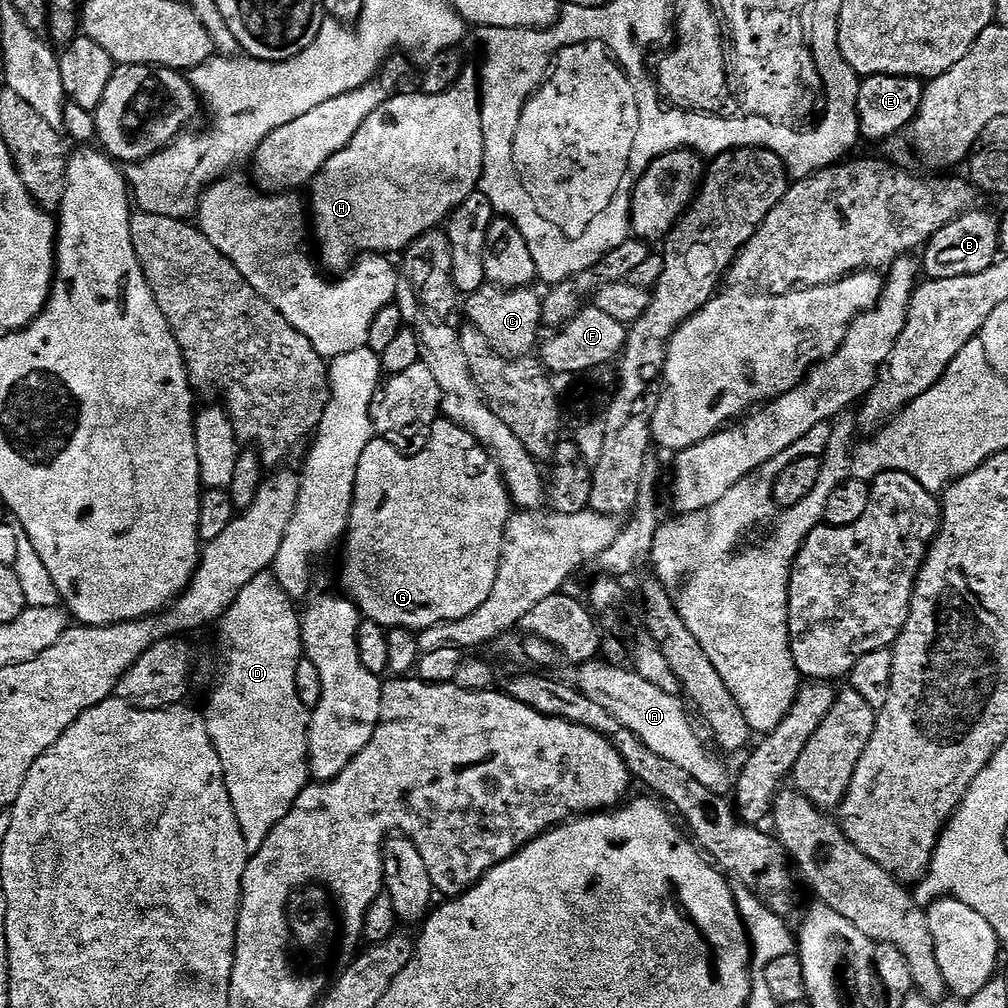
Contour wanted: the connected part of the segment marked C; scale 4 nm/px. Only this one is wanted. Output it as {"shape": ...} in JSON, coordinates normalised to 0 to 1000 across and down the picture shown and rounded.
{"shape":[[[481,280],[473,290],[463,291],[460,310],[464,313],[463,320],[476,330],[482,339],[495,353],[511,355],[531,350],[538,328],[537,291],[531,290],[531,285],[522,286],[491,286]]]}

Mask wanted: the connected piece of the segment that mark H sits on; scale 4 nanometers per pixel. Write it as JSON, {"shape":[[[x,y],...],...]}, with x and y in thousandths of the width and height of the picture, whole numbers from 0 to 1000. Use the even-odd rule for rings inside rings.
{"shape":[[[461,69],[452,86],[438,93],[424,95],[409,89],[402,95],[397,94],[386,94],[385,99],[359,121],[345,144],[335,149],[309,180],[308,226],[313,229],[313,238],[317,241],[316,261],[326,271],[344,270],[351,256],[358,252],[400,251],[416,234],[428,226],[437,226],[447,214],[448,207],[473,189],[480,174],[480,130],[471,70]]]}

